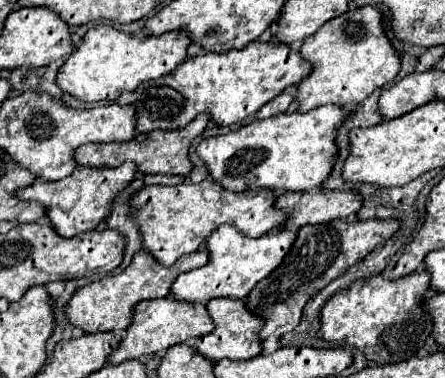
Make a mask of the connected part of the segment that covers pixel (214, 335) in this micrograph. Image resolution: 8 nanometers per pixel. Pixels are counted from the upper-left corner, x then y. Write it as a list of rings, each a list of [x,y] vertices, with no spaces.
[[[210,299],[206,303],[206,309],[214,321],[214,331],[194,341],[192,347],[200,355],[204,355],[210,361],[220,361],[220,359],[240,361],[240,359],[252,359],[260,353],[258,327],[262,327],[262,323],[258,323],[258,319],[254,319],[254,315],[246,311],[242,299]]]

